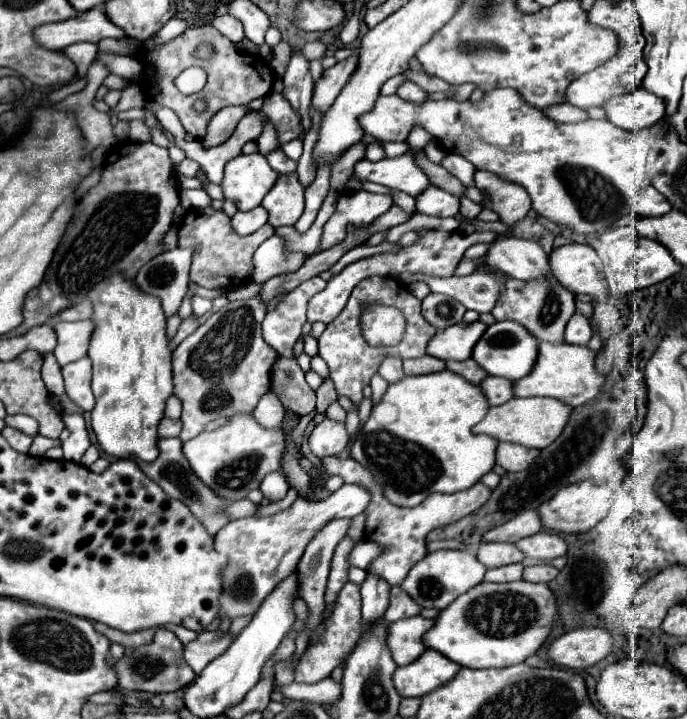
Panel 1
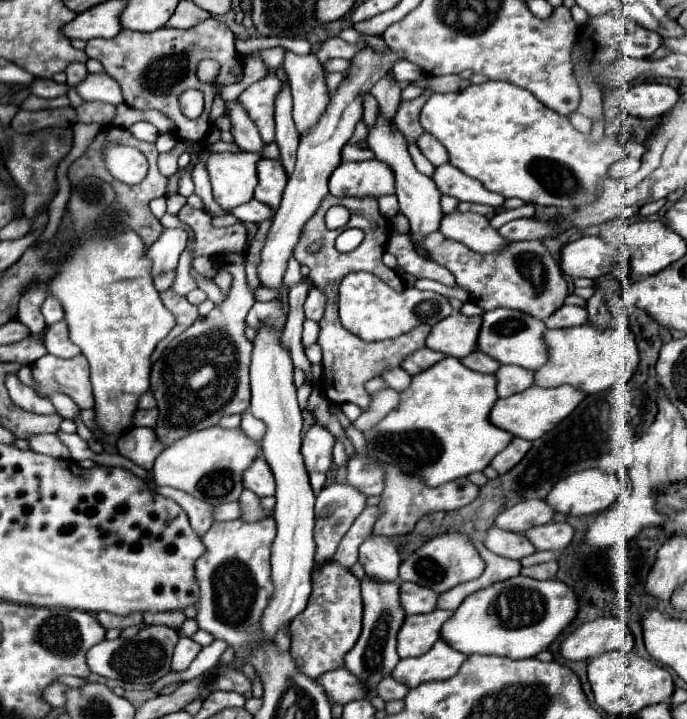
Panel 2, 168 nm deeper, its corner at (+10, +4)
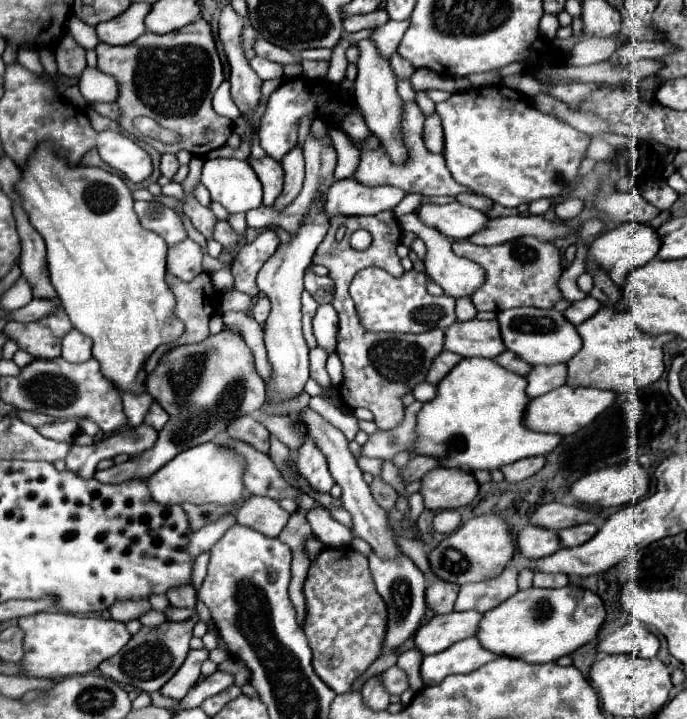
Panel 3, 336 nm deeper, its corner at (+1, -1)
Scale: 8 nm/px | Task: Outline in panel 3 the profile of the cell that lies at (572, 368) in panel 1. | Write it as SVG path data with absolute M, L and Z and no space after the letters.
M601 308L591 320L577 326L583 340L583 348L567 362L567 386L589 386L599 390L611 390L615 394L625 394L631 390L645 388L663 374L663 344L671 336L651 336L641 332L627 312L615 312L611 308Z

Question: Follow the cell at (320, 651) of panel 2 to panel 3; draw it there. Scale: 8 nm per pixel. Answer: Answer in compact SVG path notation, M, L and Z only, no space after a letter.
M327 548L311 564L305 580L305 636L313 650L313 668L337 694L349 692L353 680L381 654L387 608L375 592L367 558L353 548Z

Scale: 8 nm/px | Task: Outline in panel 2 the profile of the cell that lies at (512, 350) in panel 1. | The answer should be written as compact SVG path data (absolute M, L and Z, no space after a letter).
M498 307L484 313L484 323L478 337L478 351L494 357L502 365L520 365L528 369L538 369L548 359L548 347L546 341L542 339L544 331L546 331L544 321L534 319L532 315L526 315L516 309Z

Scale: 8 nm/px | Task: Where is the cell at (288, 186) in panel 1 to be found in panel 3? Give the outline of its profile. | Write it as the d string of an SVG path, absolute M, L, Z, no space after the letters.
M267 156L267 158L261 158L261 160L249 160L249 164L253 166L255 174L259 176L261 184L263 184L263 204L273 206L273 202L283 192L283 168L281 168L281 162Z

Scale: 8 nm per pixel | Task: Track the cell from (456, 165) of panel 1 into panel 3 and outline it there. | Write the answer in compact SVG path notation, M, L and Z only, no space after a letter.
M429 116L425 120L425 130L423 130L423 140L429 152L433 154L443 154L443 130L441 130L441 120L439 116Z

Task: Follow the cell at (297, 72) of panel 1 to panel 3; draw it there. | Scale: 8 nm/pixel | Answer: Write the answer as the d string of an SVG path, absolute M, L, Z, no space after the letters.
M297 144L291 152L285 154L281 164L285 170L285 188L283 188L283 194L279 196L279 200L275 202L275 208L285 208L287 204L291 204L291 200L295 200L295 196L303 188L303 178L305 178L303 148Z

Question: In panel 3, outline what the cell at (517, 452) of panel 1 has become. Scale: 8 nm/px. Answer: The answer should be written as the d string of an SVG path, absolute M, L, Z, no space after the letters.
M531 456L531 458L523 458L523 460L503 466L501 472L505 474L507 482L521 482L521 480L533 476L535 472L539 472L539 468L543 468L543 464L545 464L545 456Z

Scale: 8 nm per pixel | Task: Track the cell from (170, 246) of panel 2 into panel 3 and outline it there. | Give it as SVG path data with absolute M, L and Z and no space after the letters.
M135 202L135 212L139 216L141 226L159 234L161 238L165 238L165 242L169 246L175 246L175 244L187 240L185 226L171 208L159 204L159 202Z

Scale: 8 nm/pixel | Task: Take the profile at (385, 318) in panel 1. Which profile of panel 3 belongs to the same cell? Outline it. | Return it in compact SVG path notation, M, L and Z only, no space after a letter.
M365 268L357 272L349 286L349 294L355 302L357 316L363 328L369 332L405 332L421 334L433 328L447 328L457 322L455 300L451 296L431 296L427 292L425 274L414 269L406 271L401 278L393 278L381 268Z

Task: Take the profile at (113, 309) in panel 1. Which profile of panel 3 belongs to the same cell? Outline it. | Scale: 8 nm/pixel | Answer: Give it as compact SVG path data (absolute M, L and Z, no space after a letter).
M51 142L39 144L21 174L23 178L17 184L17 192L31 224L47 244L51 284L73 328L93 340L93 358L101 364L101 374L121 394L145 392L145 362L161 344L175 342L185 330L185 324L175 316L175 296L165 282L165 240L139 224L131 190L123 178L101 168L69 166L63 158L53 156Z

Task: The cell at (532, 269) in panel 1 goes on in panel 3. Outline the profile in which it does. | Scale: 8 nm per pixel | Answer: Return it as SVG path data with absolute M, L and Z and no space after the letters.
M429 202L429 204L423 204L417 210L417 214L425 224L437 228L439 232L443 232L453 240L467 240L483 232L489 222L489 218L483 212L475 208L467 208L459 202L451 202L445 206Z

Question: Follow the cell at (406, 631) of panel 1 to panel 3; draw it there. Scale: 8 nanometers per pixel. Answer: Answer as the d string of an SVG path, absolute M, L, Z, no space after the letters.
M451 612L447 616L435 616L415 634L415 648L421 654L439 654L451 644L475 636L479 612Z

